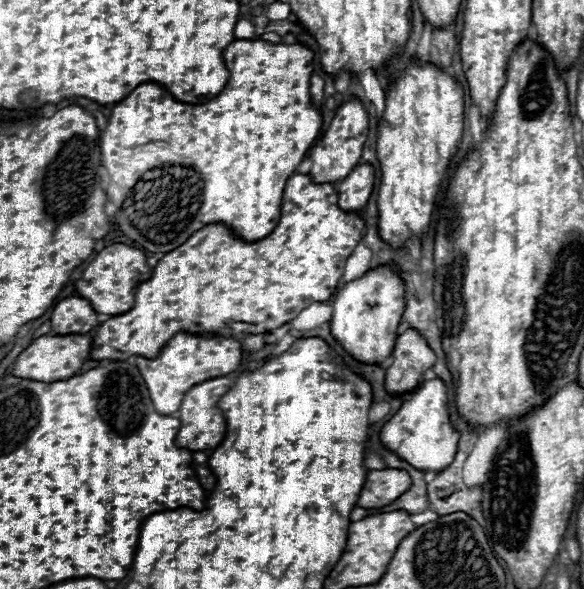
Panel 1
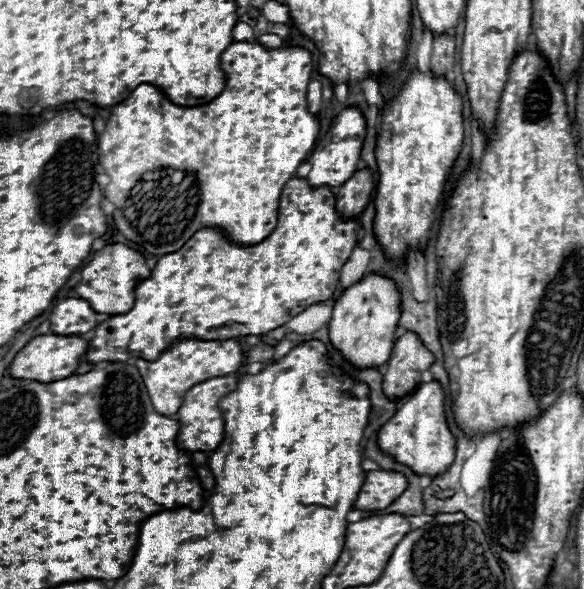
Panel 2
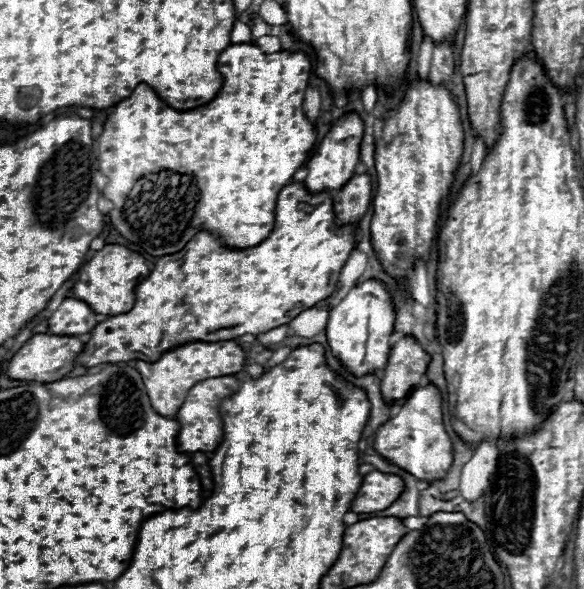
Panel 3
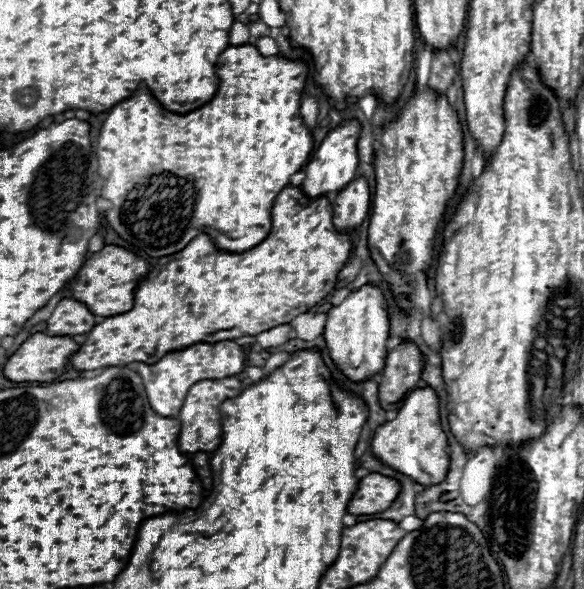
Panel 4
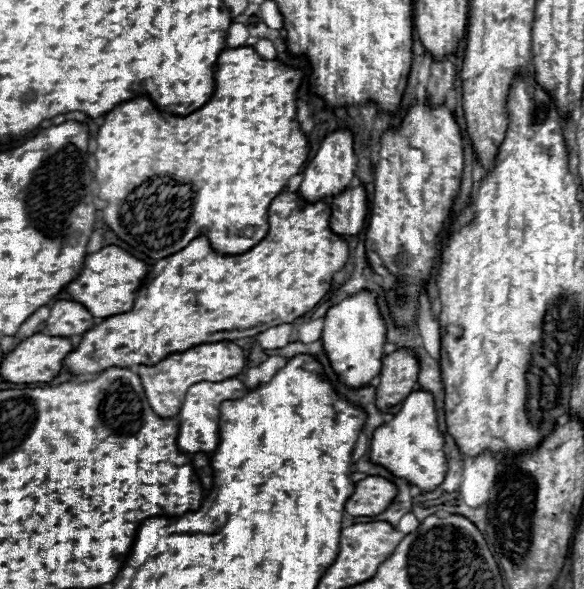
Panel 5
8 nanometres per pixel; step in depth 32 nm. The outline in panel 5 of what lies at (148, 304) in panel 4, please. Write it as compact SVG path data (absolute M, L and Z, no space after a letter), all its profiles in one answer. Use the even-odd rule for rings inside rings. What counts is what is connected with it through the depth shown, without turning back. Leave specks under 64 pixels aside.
M280 192L270 204L268 222L268 236L244 254L218 254L212 250L206 236L198 236L182 252L158 260L138 288L134 308L126 314L108 316L88 330L78 348L66 356L64 368L74 374L94 374L110 366L158 364L166 352L182 352L182 348L190 348L190 344L217 342L220 330L248 330L248 336L256 336L268 328L290 324L298 316L304 316L304 312L312 310L330 292L334 274L346 266L348 240L332 232L326 200L310 204L298 192Z

